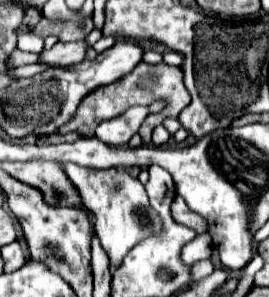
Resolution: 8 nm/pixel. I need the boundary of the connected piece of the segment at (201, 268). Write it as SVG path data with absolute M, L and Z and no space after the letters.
M207 259L207 261L199 261L199 263L195 263L195 265L191 267L193 281L195 281L195 279L203 279L203 277L211 275L211 271L213 271L213 264L209 259Z

